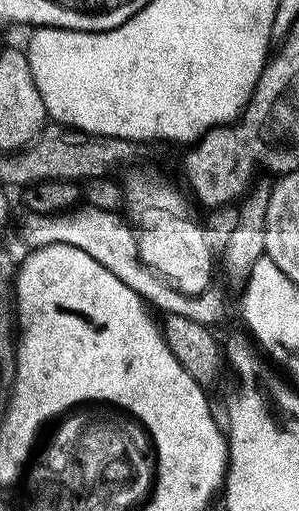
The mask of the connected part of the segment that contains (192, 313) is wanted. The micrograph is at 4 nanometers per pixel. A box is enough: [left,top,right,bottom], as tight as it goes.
[21,208,225,328]

